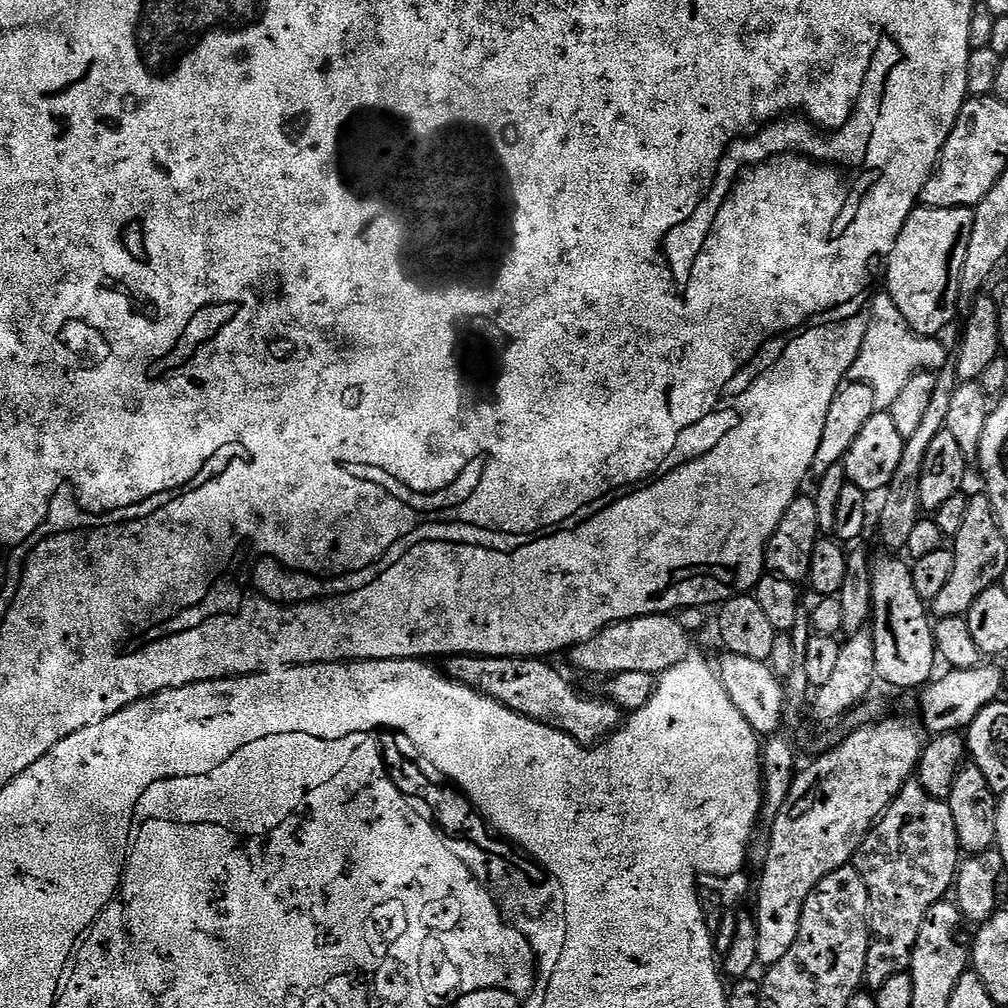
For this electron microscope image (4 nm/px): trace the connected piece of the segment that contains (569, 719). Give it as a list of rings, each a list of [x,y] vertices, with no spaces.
[[[450,656],[443,661],[442,671],[445,676],[449,676],[450,679],[452,679],[454,682],[458,682],[462,686],[466,686],[467,688],[474,690],[475,692],[481,692],[481,694],[484,696],[494,698],[497,702],[504,704],[510,710],[514,710],[518,714],[522,714],[526,718],[530,718],[531,720],[538,722],[542,726],[550,726],[554,730],[565,732],[567,736],[573,736],[574,739],[580,744],[583,744],[585,746],[595,746],[599,744],[600,741],[608,739],[608,737],[611,736],[612,733],[615,732],[622,723],[622,711],[620,707],[612,703],[612,701],[605,698],[603,695],[598,694],[598,696],[592,697],[587,696],[587,694],[584,692],[579,692],[579,690],[576,689],[575,686],[572,685],[571,682],[568,681],[567,678],[564,677],[558,669],[551,668],[548,663],[549,661],[547,659],[537,658],[534,656]]]

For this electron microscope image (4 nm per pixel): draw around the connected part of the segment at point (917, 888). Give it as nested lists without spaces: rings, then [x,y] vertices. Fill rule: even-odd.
[[[905,780],[900,793],[873,824],[854,857],[854,867],[862,882],[866,882],[868,895],[870,939],[863,983],[869,984],[869,989],[878,989],[894,974],[911,969],[922,918],[926,918],[930,906],[941,903],[947,892],[949,895],[961,859],[962,849],[950,806],[926,794],[919,780]]]

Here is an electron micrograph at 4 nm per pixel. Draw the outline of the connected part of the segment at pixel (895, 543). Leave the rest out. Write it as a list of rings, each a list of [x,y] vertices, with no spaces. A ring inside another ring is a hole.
[[[945,366],[939,369],[934,386],[934,398],[930,398],[930,407],[922,417],[922,422],[904,441],[902,450],[902,462],[898,462],[898,470],[894,474],[891,484],[883,493],[884,505],[880,508],[880,540],[885,544],[887,551],[892,554],[900,554],[908,547],[910,530],[914,530],[917,520],[921,519],[922,509],[918,498],[918,478],[922,458],[926,456],[926,449],[930,442],[934,442],[934,434],[945,431],[946,410],[950,406],[950,398],[954,394],[958,381],[956,373],[951,367]]]

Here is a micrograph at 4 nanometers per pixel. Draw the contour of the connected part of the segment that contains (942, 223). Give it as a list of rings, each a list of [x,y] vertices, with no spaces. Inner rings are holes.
[[[917,206],[902,226],[894,242],[894,250],[886,261],[888,285],[886,291],[902,318],[920,336],[939,337],[940,331],[956,316],[960,298],[960,275],[962,262],[966,262],[966,250],[974,226],[975,211],[972,208],[929,208]]]

